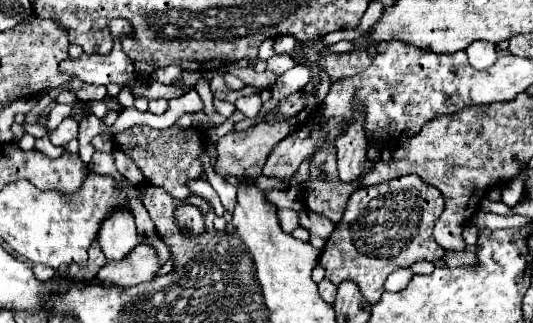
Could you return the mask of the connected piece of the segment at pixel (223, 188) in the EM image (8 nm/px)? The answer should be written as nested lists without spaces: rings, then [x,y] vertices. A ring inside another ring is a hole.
[[[204,152],[200,155],[200,160],[204,166],[204,173],[208,178],[208,182],[218,192],[218,196],[220,196],[220,200],[222,200],[222,204],[224,204],[224,208],[228,210],[228,212],[232,212],[234,208],[236,208],[236,186],[232,186],[232,184],[228,184],[226,180],[222,180],[222,178],[218,178],[218,174],[214,174],[213,168],[210,164],[210,157],[207,152]]]

